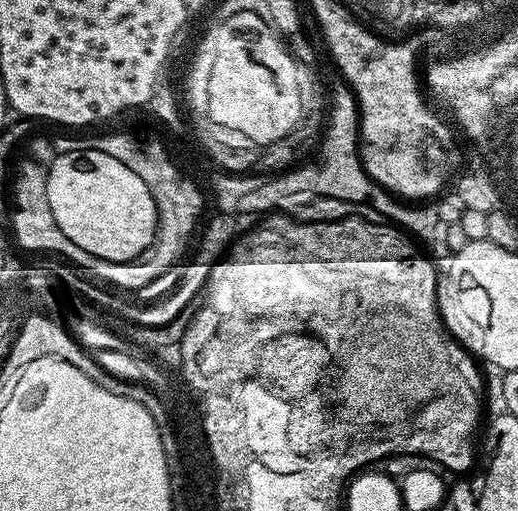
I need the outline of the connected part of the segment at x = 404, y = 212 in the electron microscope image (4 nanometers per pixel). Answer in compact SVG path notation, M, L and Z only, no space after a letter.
M342 81L336 83L336 87L331 91L331 99L329 95L329 106L325 111L325 130L321 135L323 148L319 151L319 163L299 167L296 171L287 169L283 171L284 175L263 181L259 188L241 197L238 210L245 213L257 213L260 216L266 212L275 213L279 211L275 203L287 203L287 199L291 199L291 195L299 195L299 191L319 191L324 200L340 199L343 203L368 203L373 210L380 211L384 215L382 216L384 220L408 232L416 231L419 235L429 234L439 223L438 213L434 206L408 205L392 195L390 191L384 191L379 184L374 183L367 176L367 170L363 168L361 158L359 103L346 83Z

